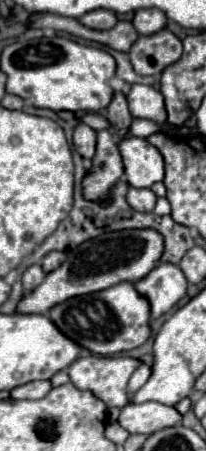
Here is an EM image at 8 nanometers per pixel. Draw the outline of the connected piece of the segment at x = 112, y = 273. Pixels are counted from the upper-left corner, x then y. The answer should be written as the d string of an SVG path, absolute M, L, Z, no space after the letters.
M124 229L90 239L78 245L76 249L68 251L68 259L58 269L48 273L40 287L22 297L18 311L46 315L54 305L66 299L96 293L112 285L118 285L122 281L136 283L160 263L162 249L164 249L164 237L156 229Z

